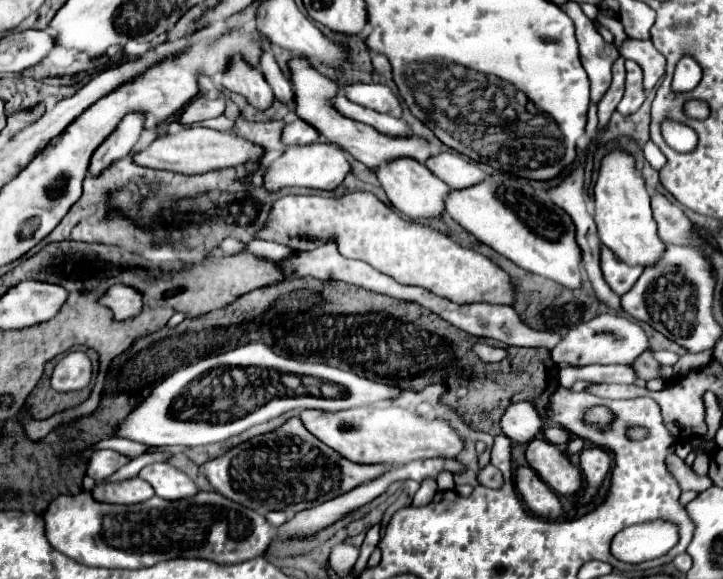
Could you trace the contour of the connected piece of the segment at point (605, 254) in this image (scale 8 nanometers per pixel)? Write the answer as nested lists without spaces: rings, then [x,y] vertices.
[[[602,244],[602,252],[600,252],[600,266],[602,266],[604,280],[618,296],[626,294],[626,290],[630,290],[634,286],[634,282],[640,278],[642,270],[644,270],[642,266],[628,266],[626,262],[618,260],[614,256],[614,252],[604,244]]]

